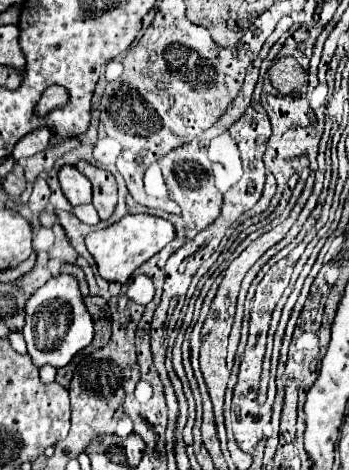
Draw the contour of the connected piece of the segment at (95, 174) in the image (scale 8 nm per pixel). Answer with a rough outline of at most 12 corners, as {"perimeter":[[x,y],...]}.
{"perimeter":[[81,160],[75,168],[93,184],[93,206],[107,220],[117,206],[111,172]]}

